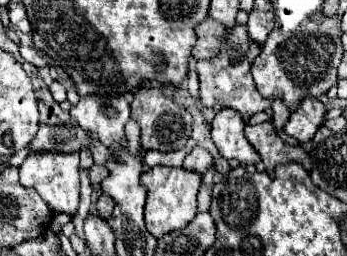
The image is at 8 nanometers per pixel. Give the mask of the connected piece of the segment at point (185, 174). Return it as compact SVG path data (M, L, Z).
M153 166L151 170L141 174L141 184L147 188L147 204L145 204L145 224L147 230L159 238L173 230L181 230L187 222L191 222L197 214L197 192L201 186L201 178L193 170L173 168L173 166Z

